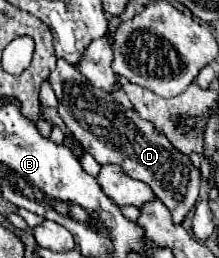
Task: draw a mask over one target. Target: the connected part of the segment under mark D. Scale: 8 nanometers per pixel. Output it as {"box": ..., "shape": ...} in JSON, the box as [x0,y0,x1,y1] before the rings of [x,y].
{"box":[48,60,200,224],"shape":[[[66,60],[56,62],[48,82],[56,92],[62,120],[82,148],[90,152],[98,164],[120,164],[130,178],[148,184],[156,198],[170,210],[172,222],[182,224],[184,216],[194,208],[200,188],[200,170],[192,166],[190,158],[176,152],[164,136],[154,132],[148,120],[118,104],[110,92],[88,84],[88,80]]]}

